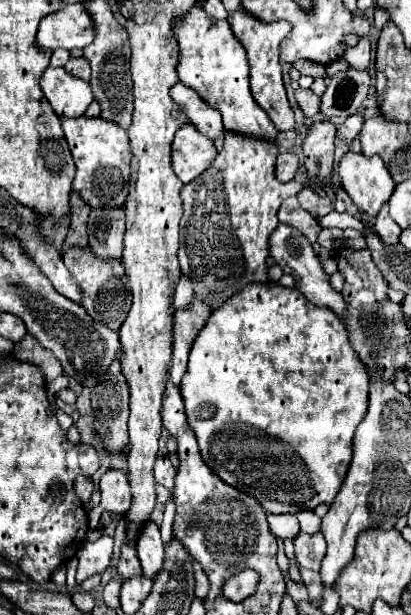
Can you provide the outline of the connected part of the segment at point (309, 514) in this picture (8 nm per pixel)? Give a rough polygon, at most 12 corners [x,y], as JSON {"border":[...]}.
{"border":[[300,511],[296,519],[302,533],[318,533],[320,517],[314,511]]}

